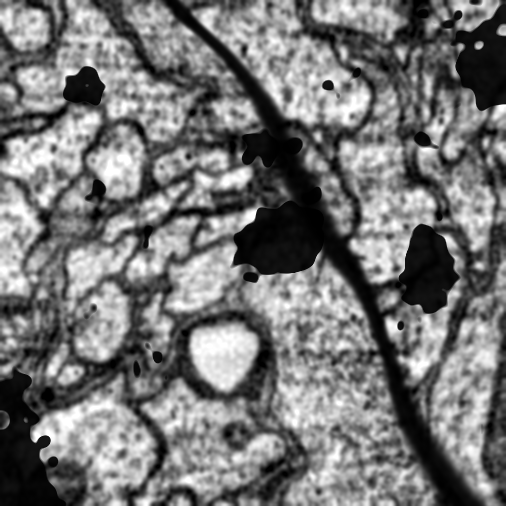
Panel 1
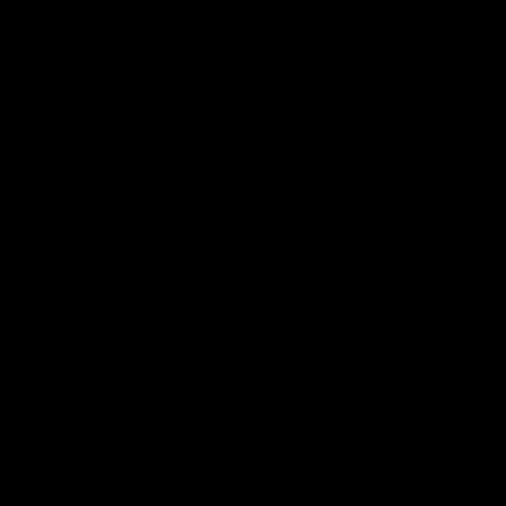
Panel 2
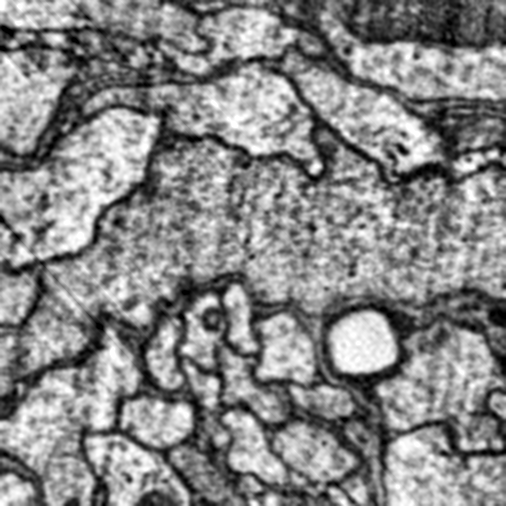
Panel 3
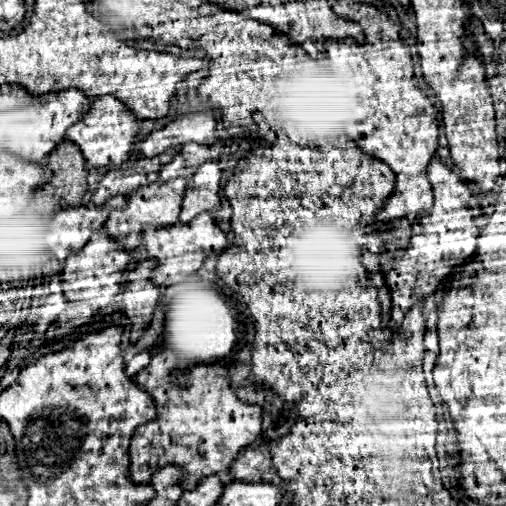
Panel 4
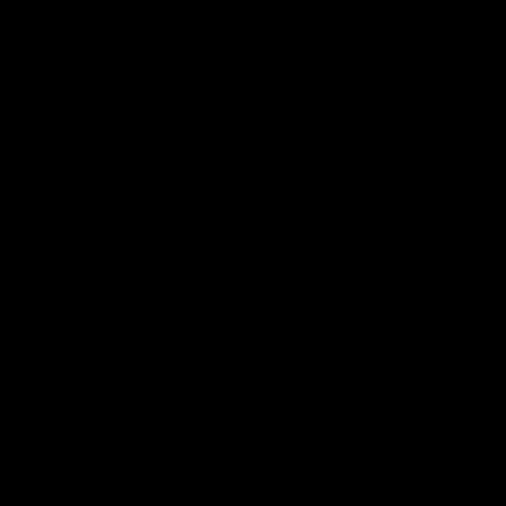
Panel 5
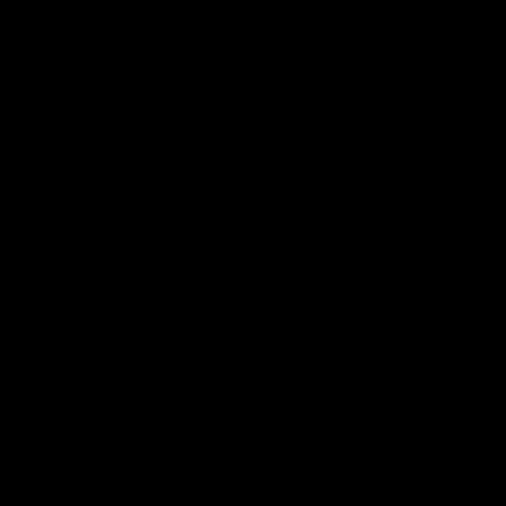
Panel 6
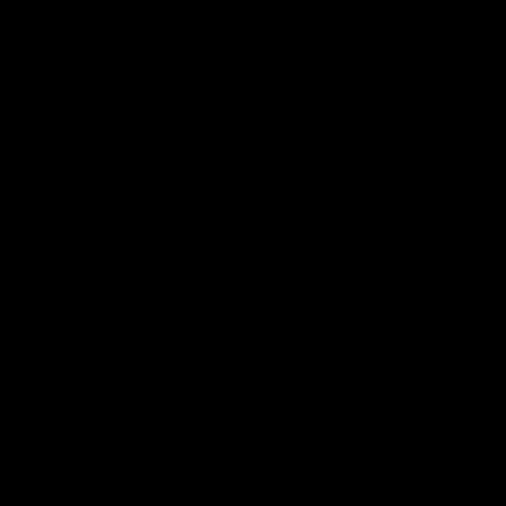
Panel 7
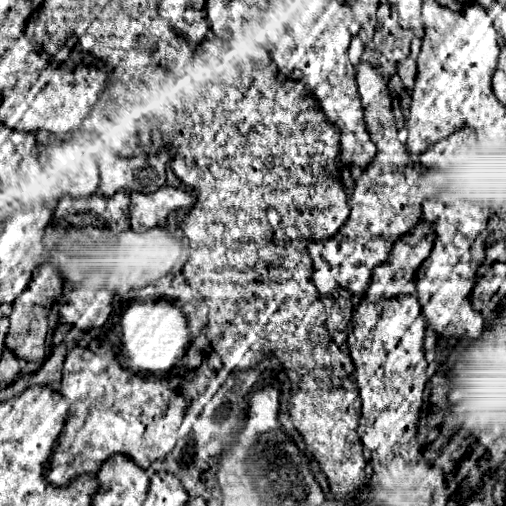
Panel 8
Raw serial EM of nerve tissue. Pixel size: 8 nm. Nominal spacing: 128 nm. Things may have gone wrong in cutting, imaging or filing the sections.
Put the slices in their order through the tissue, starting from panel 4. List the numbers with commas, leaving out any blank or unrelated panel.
4, 1, 3, 8

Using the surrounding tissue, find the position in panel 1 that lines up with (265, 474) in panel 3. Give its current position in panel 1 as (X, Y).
(60, 288)

